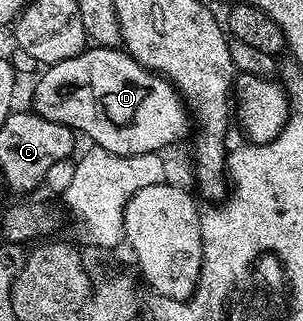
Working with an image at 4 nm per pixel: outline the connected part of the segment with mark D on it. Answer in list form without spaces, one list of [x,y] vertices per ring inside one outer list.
[[[92,45],[90,48],[83,49],[79,55],[71,59],[61,60],[59,63],[48,65],[46,69],[38,75],[39,83],[35,86],[35,106],[34,113],[45,116],[45,120],[53,120],[57,124],[65,124],[69,129],[75,131],[76,135],[83,136],[88,134],[94,145],[105,148],[105,152],[113,152],[117,156],[137,156],[138,154],[153,154],[156,152],[166,151],[166,146],[171,146],[183,133],[189,130],[189,114],[183,105],[183,100],[176,92],[174,86],[167,79],[162,78],[159,74],[152,74],[136,58],[131,57],[126,49],[116,48],[114,46],[97,46]]]

